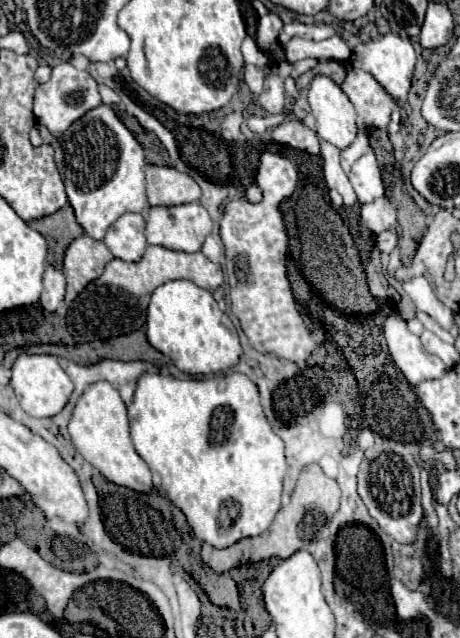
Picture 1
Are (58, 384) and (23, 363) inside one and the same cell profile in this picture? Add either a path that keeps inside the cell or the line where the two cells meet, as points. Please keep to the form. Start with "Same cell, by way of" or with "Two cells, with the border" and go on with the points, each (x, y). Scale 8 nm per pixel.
Same cell, by way of (37, 374)

